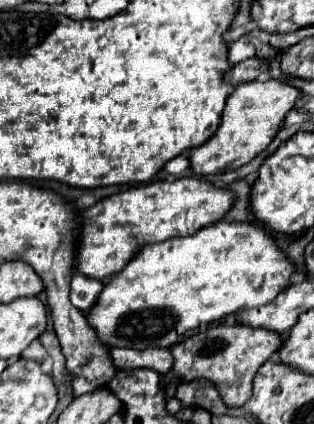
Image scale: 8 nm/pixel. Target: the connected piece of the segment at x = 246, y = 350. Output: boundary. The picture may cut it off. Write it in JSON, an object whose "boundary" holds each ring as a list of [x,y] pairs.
{"boundary":[[[223,324],[209,328],[207,332],[199,332],[171,346],[175,364],[171,372],[163,376],[163,386],[167,386],[175,378],[183,382],[193,378],[207,378],[217,384],[217,390],[227,406],[243,406],[251,398],[251,382],[255,372],[275,354],[275,348],[279,348],[279,344],[283,344],[281,334],[267,332],[265,328],[243,328],[243,324]]]}

